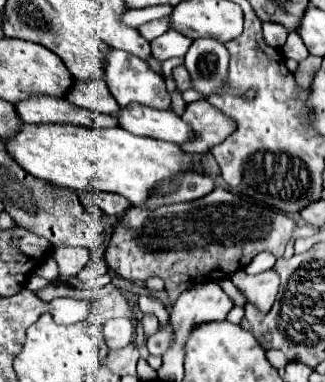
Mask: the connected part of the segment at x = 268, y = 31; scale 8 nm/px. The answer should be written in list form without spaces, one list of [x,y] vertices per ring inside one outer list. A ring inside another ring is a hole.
[[[264,22],[262,31],[265,42],[274,48],[283,47],[289,33],[281,24],[273,22]]]

